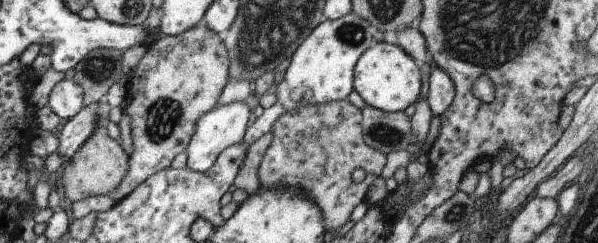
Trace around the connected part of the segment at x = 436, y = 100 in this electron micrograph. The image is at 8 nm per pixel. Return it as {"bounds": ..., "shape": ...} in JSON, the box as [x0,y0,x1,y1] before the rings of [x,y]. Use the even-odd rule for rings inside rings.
{"bounds":[426,67,455,116],"shape":[[[429,67],[426,103],[432,115],[440,116],[451,104],[454,95],[455,87],[449,75],[438,67]]]}

